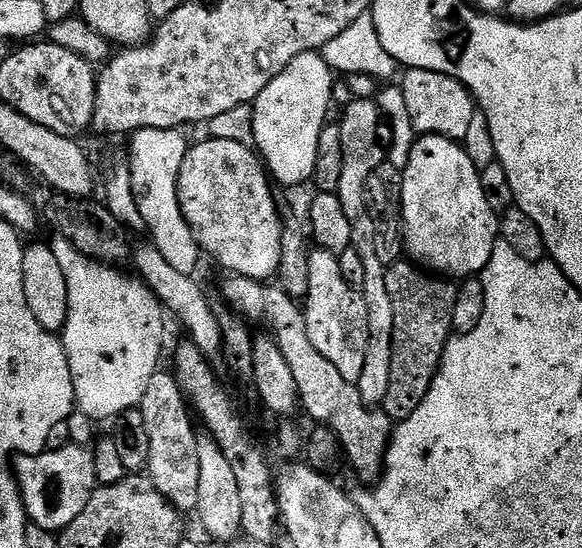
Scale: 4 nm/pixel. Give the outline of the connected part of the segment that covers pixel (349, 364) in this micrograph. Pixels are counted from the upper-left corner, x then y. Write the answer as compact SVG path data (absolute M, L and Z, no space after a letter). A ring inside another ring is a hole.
M315 247L309 255L309 291L305 298L305 312L313 347L317 347L317 351L321 351L321 355L325 355L325 359L329 359L329 363L345 375L345 379L357 383L365 367L365 351L369 347L369 311L362 292L345 283L338 256L327 249Z

